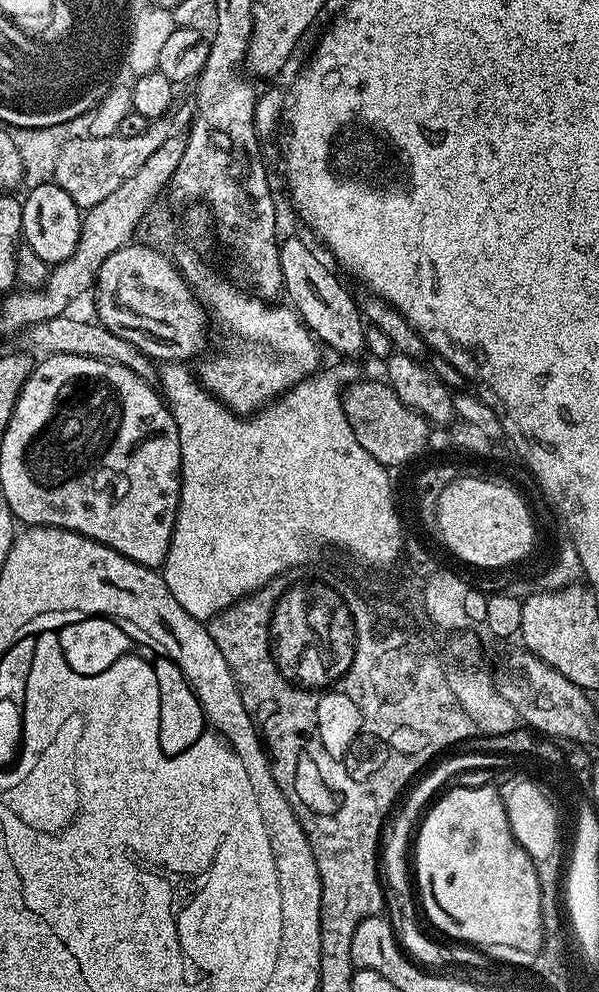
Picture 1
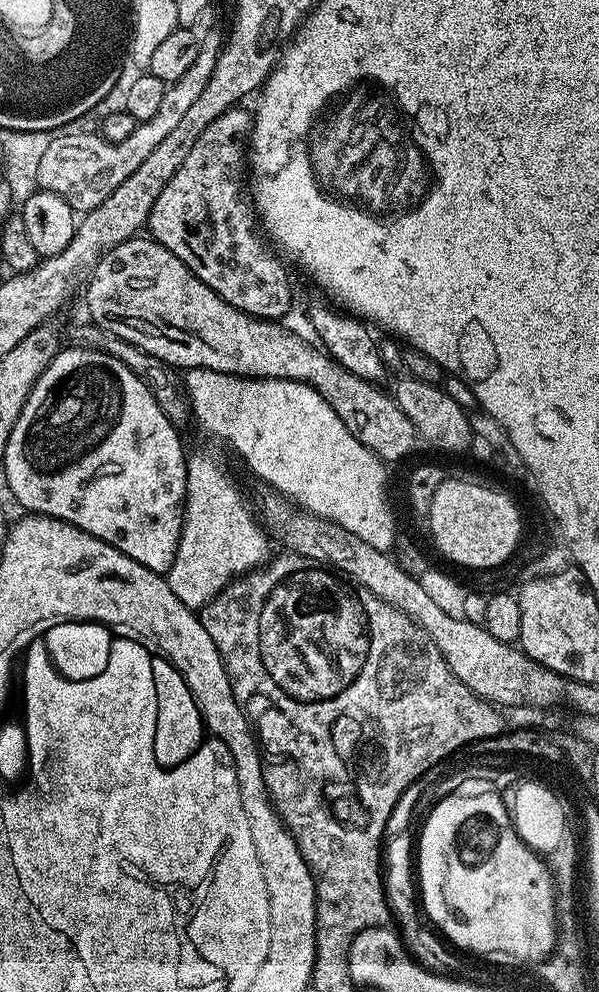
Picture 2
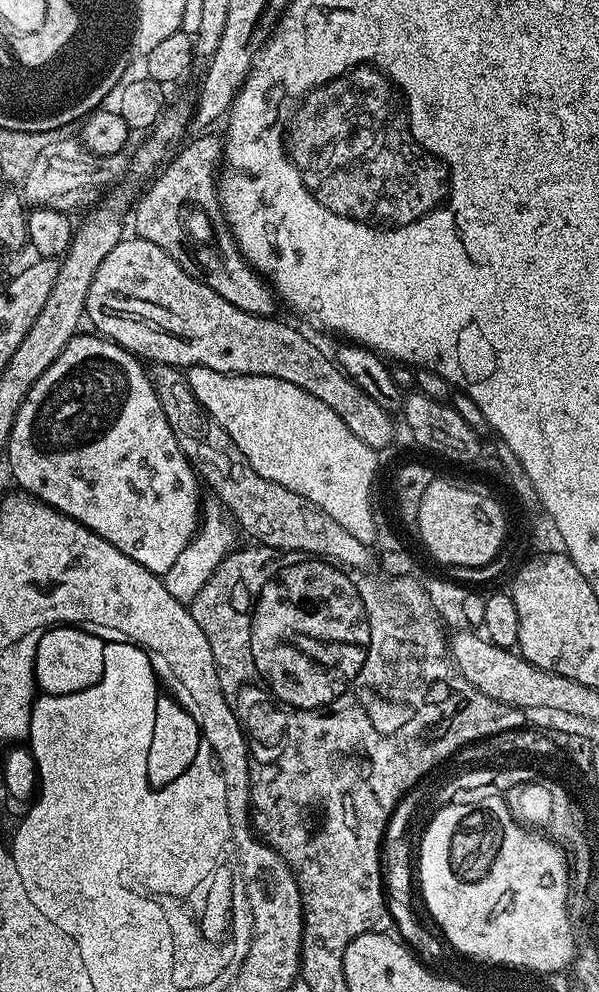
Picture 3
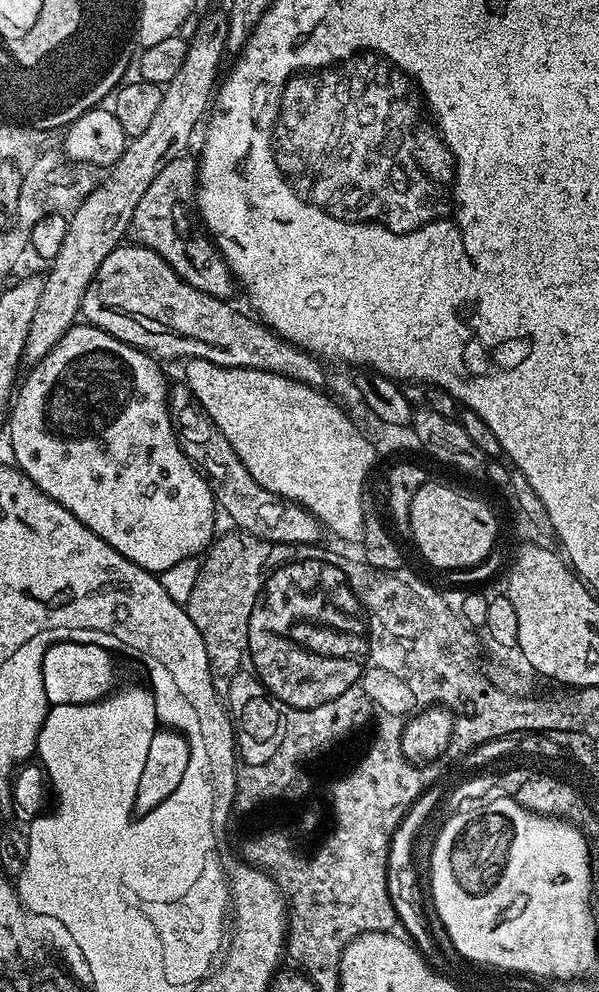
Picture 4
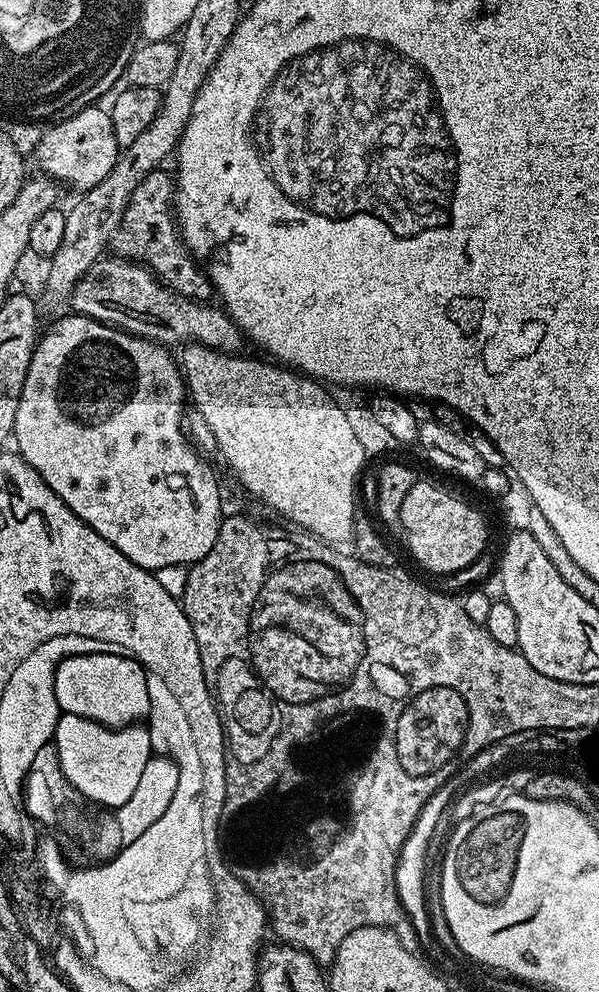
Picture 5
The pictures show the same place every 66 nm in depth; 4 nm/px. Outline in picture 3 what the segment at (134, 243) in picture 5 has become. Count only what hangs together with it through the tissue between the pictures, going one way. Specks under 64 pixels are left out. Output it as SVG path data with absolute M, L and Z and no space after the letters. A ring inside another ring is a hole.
M200 134L197 140L189 139L176 152L163 170L151 181L152 186L145 192L144 197L139 197L135 203L134 213L136 212L136 232L135 235L146 242L154 242L154 246L162 246L162 250L166 250L166 254L170 254L170 258L174 258L174 262L178 262L178 266L182 266L182 270L186 270L186 274L190 274L190 278L194 278L198 282L202 282L202 286L210 286L210 290L214 290L214 294L222 294L222 298L226 298L226 302L234 302L234 306L238 306L238 310L246 310L255 316L271 316L275 317L276 304L278 305L278 297L271 284L260 275L256 269L248 265L248 259L240 252L236 239L232 236L232 231L228 228L227 222L224 221L224 212L220 208L220 189L218 187L218 173L220 165L224 159L224 142L219 135L208 136L212 134Z

